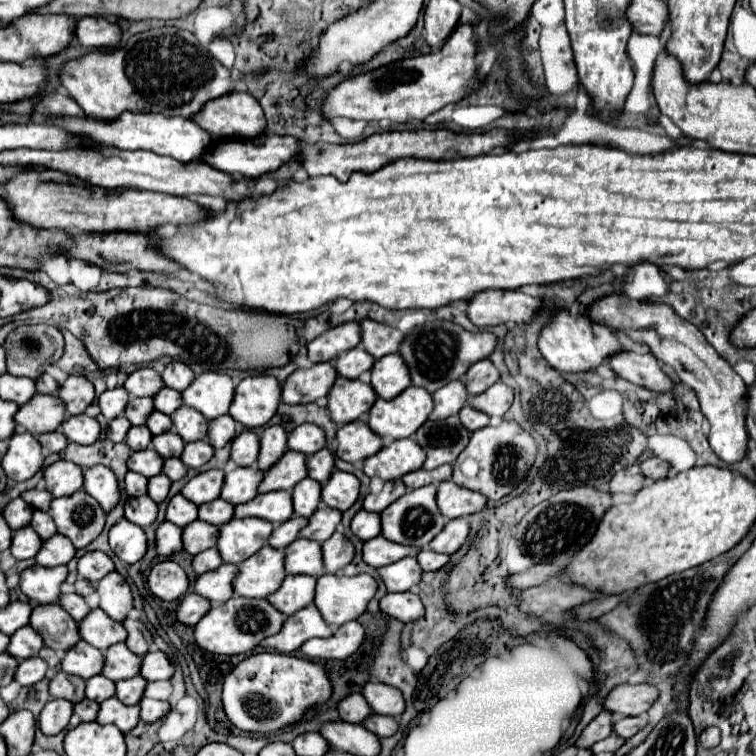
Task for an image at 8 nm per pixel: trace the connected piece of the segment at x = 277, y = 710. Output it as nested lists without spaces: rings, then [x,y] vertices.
[[[255,653],[237,663],[223,681],[223,709],[227,719],[249,733],[271,733],[303,717],[305,709],[315,703],[327,701],[331,695],[331,683],[325,669],[319,663],[295,655],[281,653]]]

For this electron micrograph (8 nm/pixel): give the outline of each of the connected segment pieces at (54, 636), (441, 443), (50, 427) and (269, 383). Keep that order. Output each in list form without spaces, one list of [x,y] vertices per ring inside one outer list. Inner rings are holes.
[[[57,603],[37,605],[29,625],[43,637],[45,645],[55,651],[67,651],[69,645],[75,645],[81,639],[77,623]]]
[[[451,415],[443,421],[425,421],[413,439],[425,449],[427,459],[421,469],[435,469],[443,463],[453,463],[457,455],[467,447],[467,429],[459,425],[459,417]]]
[[[35,395],[15,413],[15,423],[29,433],[55,431],[65,419],[63,403],[55,395]]]
[[[257,375],[239,381],[229,415],[241,425],[255,429],[263,427],[281,403],[281,387],[275,377]]]

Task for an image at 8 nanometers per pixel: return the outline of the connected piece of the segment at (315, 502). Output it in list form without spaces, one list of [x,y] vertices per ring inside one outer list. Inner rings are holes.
[[[305,477],[293,487],[293,511],[299,517],[309,517],[319,507],[319,483]]]

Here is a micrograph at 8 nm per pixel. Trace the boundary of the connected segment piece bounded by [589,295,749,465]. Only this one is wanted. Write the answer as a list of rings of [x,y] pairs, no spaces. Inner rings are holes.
[[[609,295],[593,303],[589,309],[589,317],[597,323],[605,323],[625,331],[637,343],[639,341],[647,343],[651,353],[663,365],[667,365],[681,383],[685,383],[697,393],[701,411],[711,425],[709,445],[719,459],[733,465],[747,455],[747,441],[749,441],[749,435],[745,429],[747,385],[729,367],[729,363],[723,361],[711,345],[707,345],[703,333],[699,333],[695,325],[691,325],[689,321],[683,321],[667,305],[629,301],[627,297],[621,297],[621,295]]]

